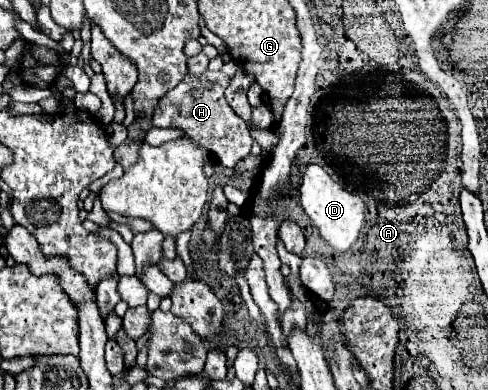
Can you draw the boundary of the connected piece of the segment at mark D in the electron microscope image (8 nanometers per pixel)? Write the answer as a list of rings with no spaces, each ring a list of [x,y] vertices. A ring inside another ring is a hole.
[[[308,164],[302,174],[300,202],[304,212],[310,216],[312,224],[320,230],[320,236],[338,252],[352,248],[358,240],[364,224],[364,200],[348,192],[340,182],[336,182],[320,164]]]

